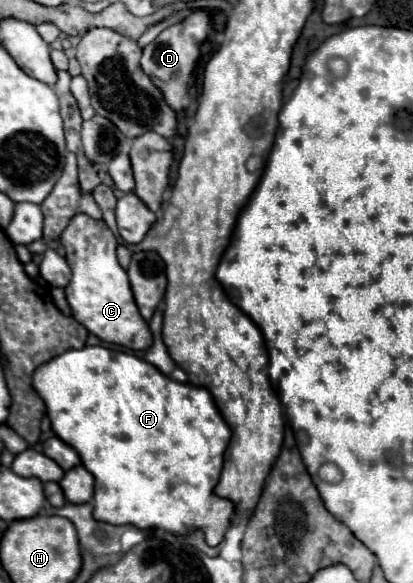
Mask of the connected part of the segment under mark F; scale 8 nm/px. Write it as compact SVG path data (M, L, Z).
M96 345L70 349L40 365L34 373L34 389L46 403L56 435L78 451L82 465L96 479L92 501L98 521L134 525L142 531L164 529L174 535L204 531L210 547L224 539L232 525L234 503L218 497L214 487L220 479L230 427L204 387L178 383L136 355Z

